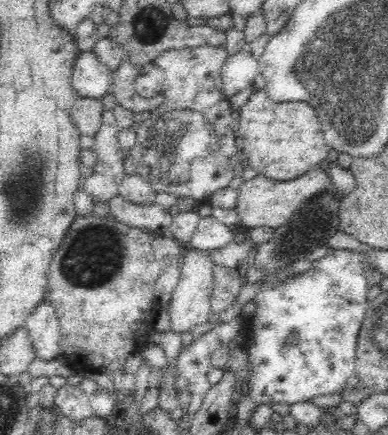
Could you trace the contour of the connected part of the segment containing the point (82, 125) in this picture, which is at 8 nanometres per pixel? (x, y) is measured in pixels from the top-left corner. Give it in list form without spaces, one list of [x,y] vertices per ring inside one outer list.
[[[77,97],[72,104],[71,118],[81,136],[93,138],[100,129],[103,105],[100,99]]]

